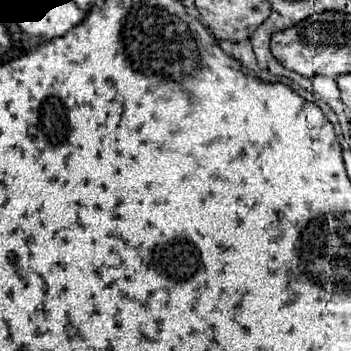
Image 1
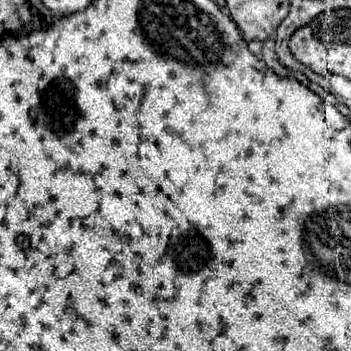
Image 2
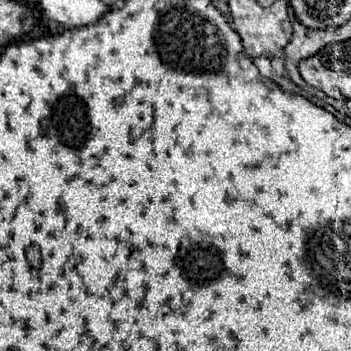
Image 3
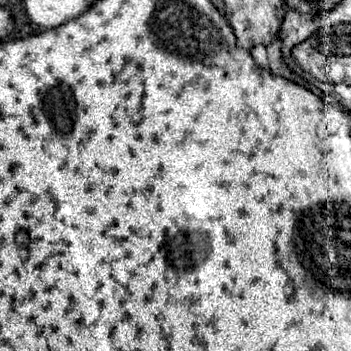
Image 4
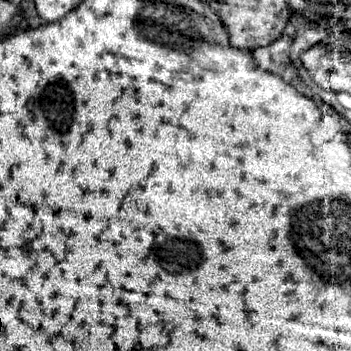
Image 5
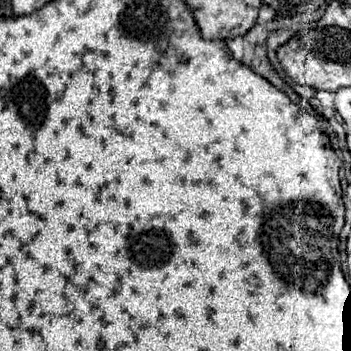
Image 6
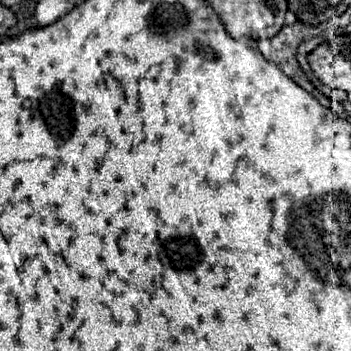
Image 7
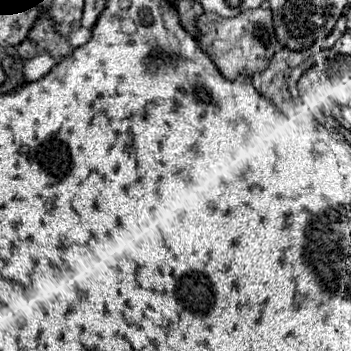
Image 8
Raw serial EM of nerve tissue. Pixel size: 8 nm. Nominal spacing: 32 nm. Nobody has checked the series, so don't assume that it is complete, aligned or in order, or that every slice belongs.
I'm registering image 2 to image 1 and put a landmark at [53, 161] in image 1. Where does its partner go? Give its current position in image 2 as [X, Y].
[60, 149]

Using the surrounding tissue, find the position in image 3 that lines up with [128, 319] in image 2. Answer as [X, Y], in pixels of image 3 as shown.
[138, 336]

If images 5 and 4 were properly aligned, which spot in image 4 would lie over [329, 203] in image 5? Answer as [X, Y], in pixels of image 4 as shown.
[331, 205]

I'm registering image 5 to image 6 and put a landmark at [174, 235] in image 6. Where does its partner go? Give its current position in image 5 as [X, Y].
[202, 245]

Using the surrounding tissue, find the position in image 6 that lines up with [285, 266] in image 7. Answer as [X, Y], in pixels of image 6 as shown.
[250, 266]

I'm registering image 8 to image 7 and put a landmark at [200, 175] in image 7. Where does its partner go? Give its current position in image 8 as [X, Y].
[209, 203]

